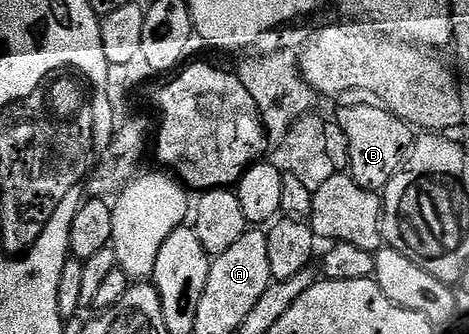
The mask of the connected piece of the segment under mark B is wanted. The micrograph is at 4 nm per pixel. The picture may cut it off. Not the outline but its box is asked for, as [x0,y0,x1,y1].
[335,105,415,192]

